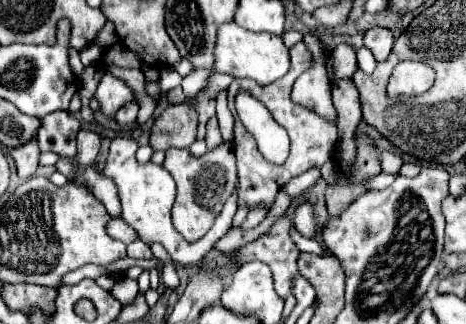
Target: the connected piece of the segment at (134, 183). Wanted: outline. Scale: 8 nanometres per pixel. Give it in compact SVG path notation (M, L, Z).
M113 138L111 140L111 150L109 150L109 158L107 164L103 168L103 176L111 178L119 190L119 200L121 200L121 218L137 232L139 240L145 242L147 246L151 244L161 244L173 262L181 264L181 266L193 266L199 264L205 254L211 252L213 244L227 234L227 230L231 228L231 220L233 214L237 210L237 194L231 196L225 202L223 212L217 216L213 228L207 232L205 238L201 238L199 242L193 244L185 244L183 236L173 228L171 222L171 206L175 200L175 182L171 178L171 174L167 174L167 170L163 172L161 166L147 162L147 164L139 164L135 160L135 152L137 152L137 142L129 140L129 138Z

